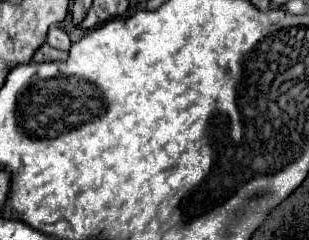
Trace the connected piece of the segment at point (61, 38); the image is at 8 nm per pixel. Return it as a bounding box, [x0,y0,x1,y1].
[46,28,70,50]

